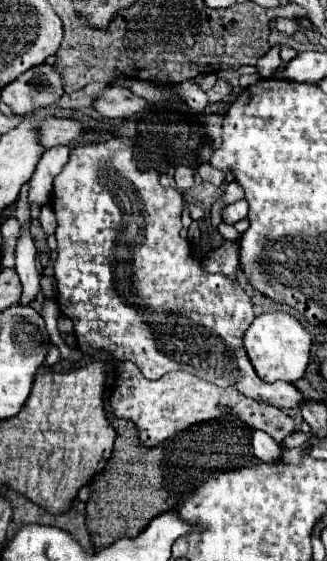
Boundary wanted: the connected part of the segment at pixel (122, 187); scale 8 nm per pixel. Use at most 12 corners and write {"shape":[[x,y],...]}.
{"shape":[[113,137],[53,181],[79,347],[279,409],[239,281],[181,237],[181,191]]}

